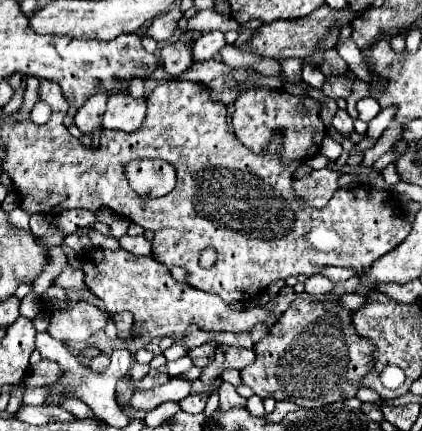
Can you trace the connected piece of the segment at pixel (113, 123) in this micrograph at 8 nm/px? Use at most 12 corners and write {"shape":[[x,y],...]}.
{"shape":[[109,95],[105,129],[137,131],[145,99]]}

